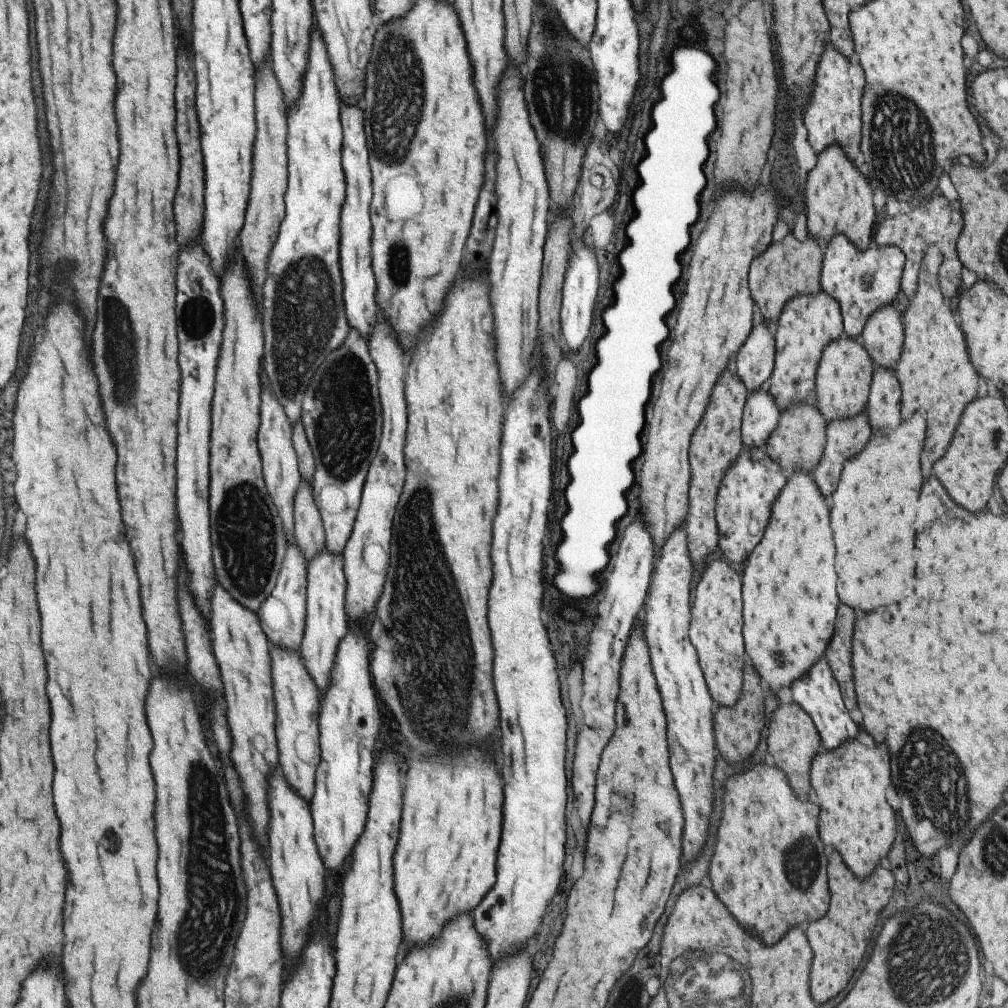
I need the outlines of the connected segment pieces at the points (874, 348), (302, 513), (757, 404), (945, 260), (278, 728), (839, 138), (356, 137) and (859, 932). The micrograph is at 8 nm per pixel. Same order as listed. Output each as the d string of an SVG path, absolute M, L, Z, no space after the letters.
M895 304L887 307L879 307L874 313L869 315L863 330L859 336L861 346L872 360L873 368L887 369L893 368L899 354L901 354L901 344L903 344L903 320L895 311Z
M301 478L299 488L296 490L296 495L294 496L292 517L294 518L294 544L304 557L307 568L307 563L309 563L314 556L320 555L321 552L324 551L325 545L324 530L321 524L320 514L312 497L311 485Z
M764 387L749 392L740 420L740 439L743 448L761 448L777 426L779 415L780 410Z
M941 196L927 200L923 205L904 206L895 217L886 216L876 227L872 242L877 247L897 247L904 254L904 265L900 278L900 290L910 301L915 294L916 276L918 268L925 256L925 249L935 245L941 253L941 262L938 268L938 283L945 300L951 300L959 290L962 264L956 253L956 240L962 229L962 214L958 201L949 203Z
M271 648L271 676L273 676L273 702L275 702L275 738L279 750L279 768L289 784L303 800L313 796L313 774L319 762L317 744L317 690L295 652Z
M829 42L826 43L816 66L814 87L810 93L809 103L807 103L807 108L803 112L803 126L807 130L806 139L816 156L828 146L837 145L849 159L849 162L853 163L853 160L857 158L860 151L859 130L861 130L861 120L859 120L859 114L861 112L859 112L859 106L861 104L859 104L859 100L861 100L863 94L863 78L863 71L854 59L843 58Z
M341 105L340 125L342 128L342 145L340 163L343 169L345 192L341 205L339 219L339 250L338 259L343 284L343 304L349 328L357 330L363 340L367 340L373 324L375 324L375 300L373 300L373 272L369 266L369 236L370 216L368 208L372 197L370 187L371 173L368 163L368 152L365 144L364 130L362 127L362 112L358 107Z
M831 852L829 856L827 862L829 892L831 892L829 910L821 920L811 922L805 932L813 952L811 972L809 972L809 992L817 1004L829 1002L847 986L847 982L851 980L853 972L857 970L857 966L865 956L867 942L873 936L871 932L875 928L879 910L887 904L889 898L892 898L894 876L880 866L876 868L877 870L874 869L867 879L860 881L845 864L841 864L837 852Z

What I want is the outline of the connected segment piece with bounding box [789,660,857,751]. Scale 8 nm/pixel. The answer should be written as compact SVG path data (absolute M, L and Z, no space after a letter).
M819 660L800 679L791 683L789 689L793 701L809 716L817 729L821 750L833 750L847 740L855 740L857 726L851 722L851 718L847 715L837 681L833 678L829 665L825 664L823 660Z

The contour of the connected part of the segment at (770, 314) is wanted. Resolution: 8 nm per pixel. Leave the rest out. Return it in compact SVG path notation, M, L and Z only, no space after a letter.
M789 232L781 244L769 246L767 252L753 260L749 266L749 294L767 326L774 327L783 307L794 296L814 295L820 291L820 268L824 253L822 247L819 241L809 236L804 242L799 242L795 233Z

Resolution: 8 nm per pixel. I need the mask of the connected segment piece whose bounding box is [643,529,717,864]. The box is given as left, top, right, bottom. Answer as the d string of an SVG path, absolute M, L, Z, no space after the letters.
M677 529L664 542L665 548L659 554L645 598L645 644L649 650L651 672L661 694L665 718L667 718L667 748L669 768L679 794L683 810L683 836L681 836L681 858L683 864L693 862L705 844L709 814L711 814L711 774L713 760L717 758L714 746L712 718L715 702L710 697L702 675L696 650L687 640L689 624L689 582L691 582L692 560L686 550L686 536Z

